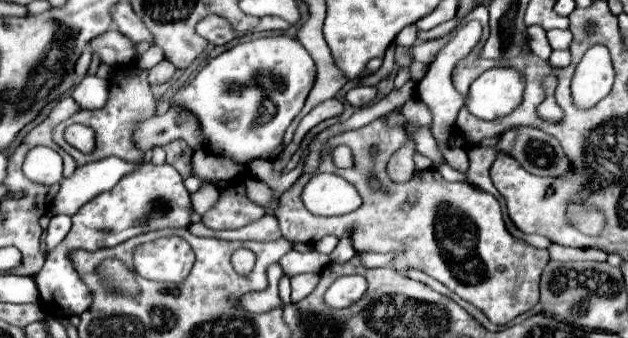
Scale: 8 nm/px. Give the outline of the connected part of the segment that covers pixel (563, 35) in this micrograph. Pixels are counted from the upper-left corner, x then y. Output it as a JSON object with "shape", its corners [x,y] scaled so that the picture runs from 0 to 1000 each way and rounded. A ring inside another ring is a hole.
{"shape":[[[876,89],[873,95],[873,124],[882,148],[885,142],[904,142],[908,118],[911,118],[911,101],[904,89]]]}

